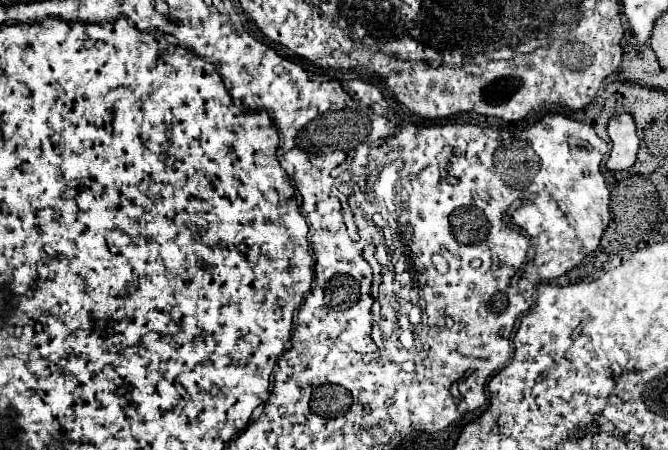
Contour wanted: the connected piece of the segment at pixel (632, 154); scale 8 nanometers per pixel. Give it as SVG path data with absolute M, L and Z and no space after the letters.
M622 113L610 117L608 135L612 139L612 153L606 161L606 169L610 171L630 169L638 153L638 135L636 135L636 125L632 115Z

